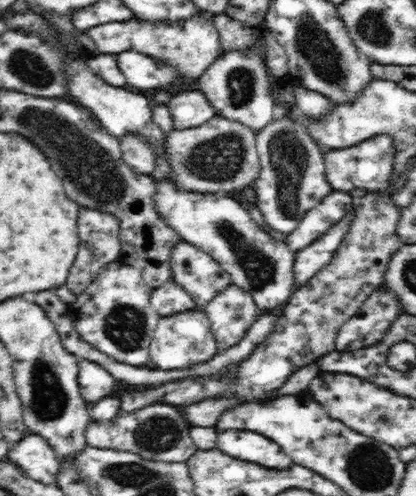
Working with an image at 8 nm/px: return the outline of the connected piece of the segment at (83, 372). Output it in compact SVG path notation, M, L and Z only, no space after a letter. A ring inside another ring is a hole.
M81 359L78 364L78 384L86 403L99 402L112 394L116 379L99 364Z

